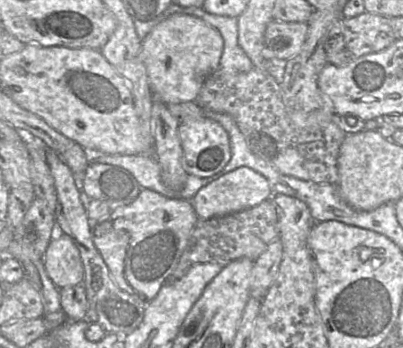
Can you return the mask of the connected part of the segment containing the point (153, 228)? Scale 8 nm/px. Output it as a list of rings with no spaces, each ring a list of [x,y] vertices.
[[[143,188],[134,201],[112,208],[108,216],[93,222],[92,238],[117,286],[129,294],[138,296],[147,304],[155,298],[162,285],[171,277],[198,221],[191,201],[171,199]]]

